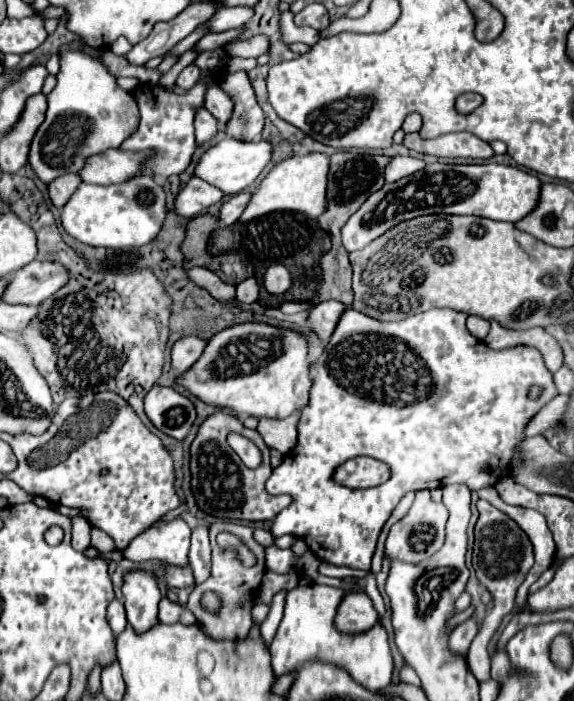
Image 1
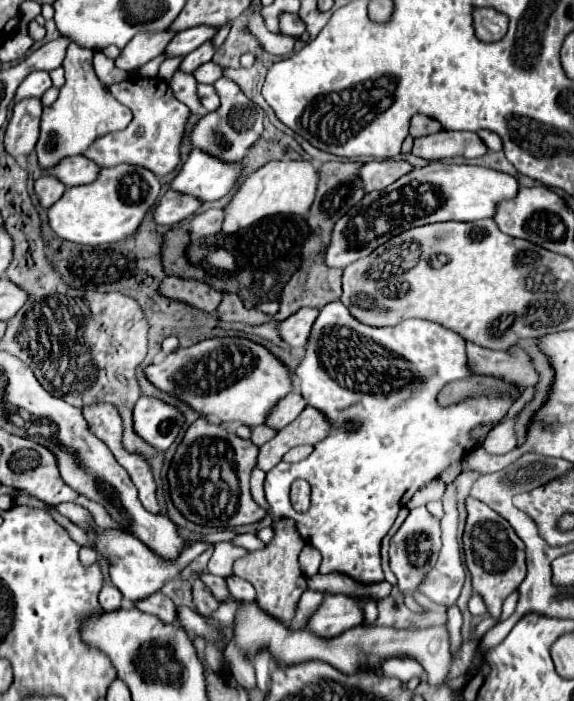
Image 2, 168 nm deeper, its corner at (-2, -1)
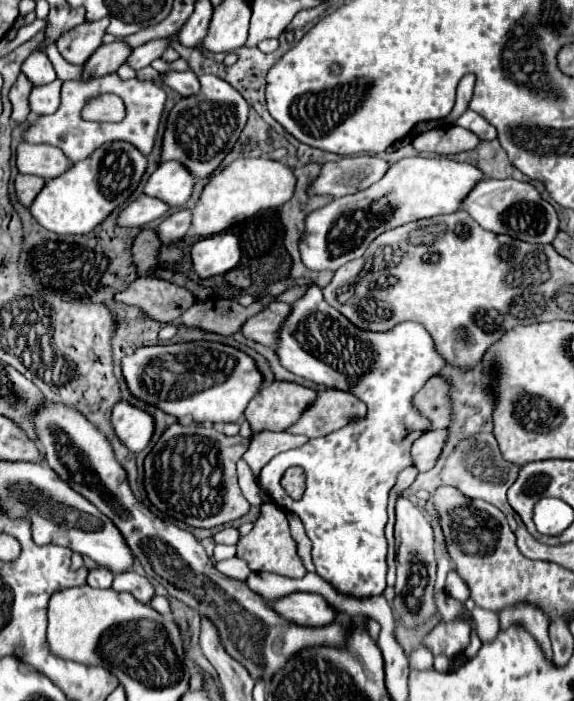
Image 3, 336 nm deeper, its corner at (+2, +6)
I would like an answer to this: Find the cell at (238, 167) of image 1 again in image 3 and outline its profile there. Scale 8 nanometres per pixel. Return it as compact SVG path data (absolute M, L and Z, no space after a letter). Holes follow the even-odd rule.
M169 160L169 162L163 162L151 174L143 192L155 198L161 198L169 206L183 206L191 198L195 182L197 178L191 176L191 172L183 168L183 164L179 164L177 160Z

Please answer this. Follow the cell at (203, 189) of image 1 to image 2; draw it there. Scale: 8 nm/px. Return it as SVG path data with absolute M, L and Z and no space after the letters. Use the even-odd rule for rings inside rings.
M167 191L153 211L153 221L157 225L179 225L199 207L201 203L191 195L175 195L175 191Z

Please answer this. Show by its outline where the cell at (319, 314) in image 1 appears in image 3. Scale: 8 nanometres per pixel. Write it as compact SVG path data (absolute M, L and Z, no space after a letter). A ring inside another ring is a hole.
M271 302L263 312L259 312L257 316L249 318L241 332L265 346L275 346L277 344L277 336L279 336L279 328L283 326L283 320L287 320L287 316L291 314L291 306L285 302Z

